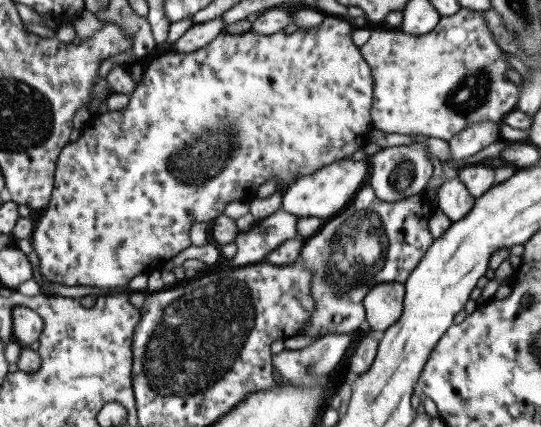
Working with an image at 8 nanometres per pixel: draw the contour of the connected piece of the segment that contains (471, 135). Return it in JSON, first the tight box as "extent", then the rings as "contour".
{"extent":[447,121,502,162],"contour":[[[482,121],[482,123],[470,123],[466,125],[466,129],[456,133],[447,140],[450,156],[447,162],[464,161],[466,157],[478,153],[490,143],[502,140],[499,133],[499,123],[490,123],[490,121]]]}

